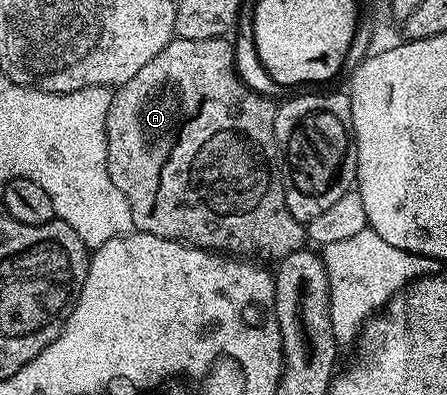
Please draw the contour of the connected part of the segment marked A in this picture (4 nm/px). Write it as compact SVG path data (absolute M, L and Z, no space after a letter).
M173 38L150 61L142 65L130 81L115 88L110 109L106 113L106 137L108 138L108 172L110 181L122 189L122 197L130 201L130 213L132 214L132 225L137 232L146 235L157 235L163 239L178 239L193 247L202 247L206 251L227 253L232 257L251 257L256 261L279 261L290 257L290 253L301 250L306 243L306 227L301 220L296 219L286 205L284 196L285 176L282 174L282 151L276 142L276 120L275 102L271 103L264 95L251 91L246 84L240 80L236 72L236 55L228 44L227 38L218 39L177 39Z

